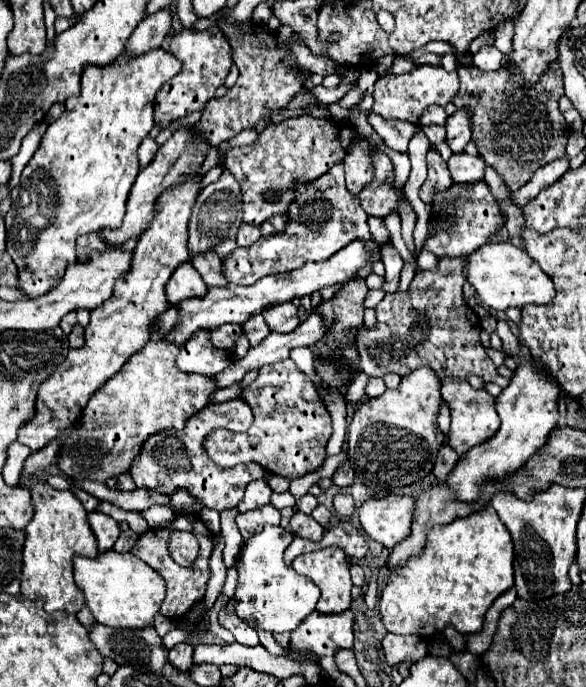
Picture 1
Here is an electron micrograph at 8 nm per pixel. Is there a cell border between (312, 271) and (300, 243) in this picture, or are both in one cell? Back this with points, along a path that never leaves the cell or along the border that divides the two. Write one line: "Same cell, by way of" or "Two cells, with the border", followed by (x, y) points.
Two cells, with the border (271, 275), (292, 272), (292, 269), (300, 268), (302, 263), (306, 263), (306, 261), (328, 260), (345, 246)

